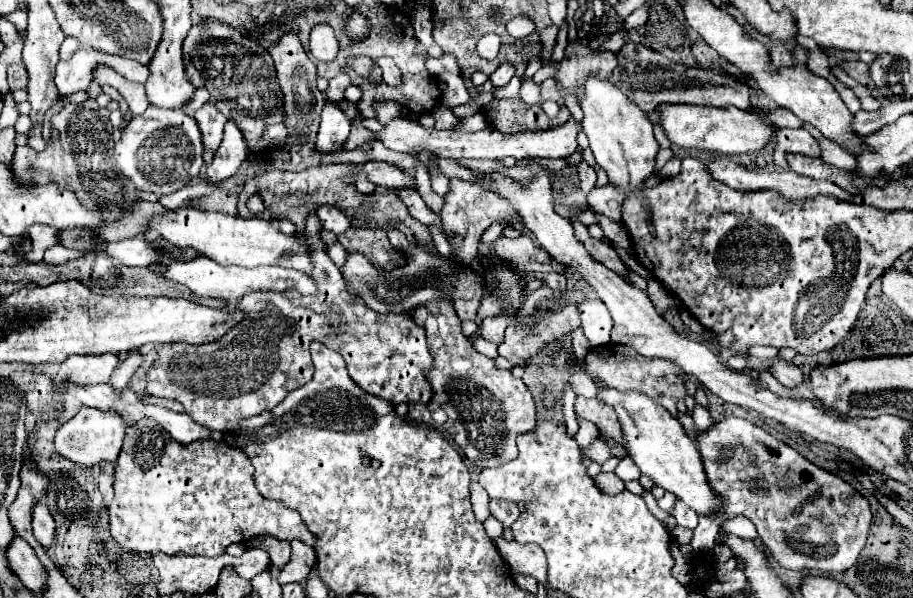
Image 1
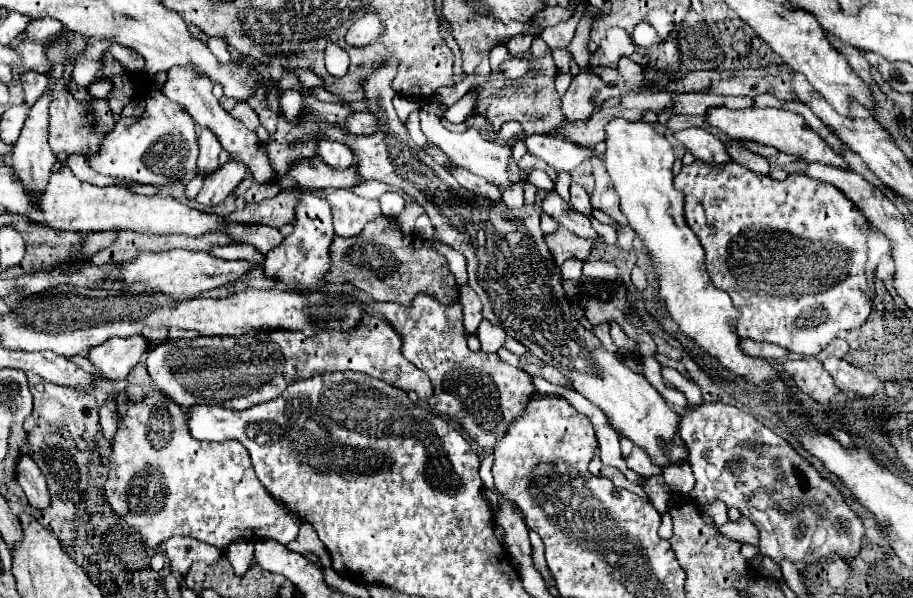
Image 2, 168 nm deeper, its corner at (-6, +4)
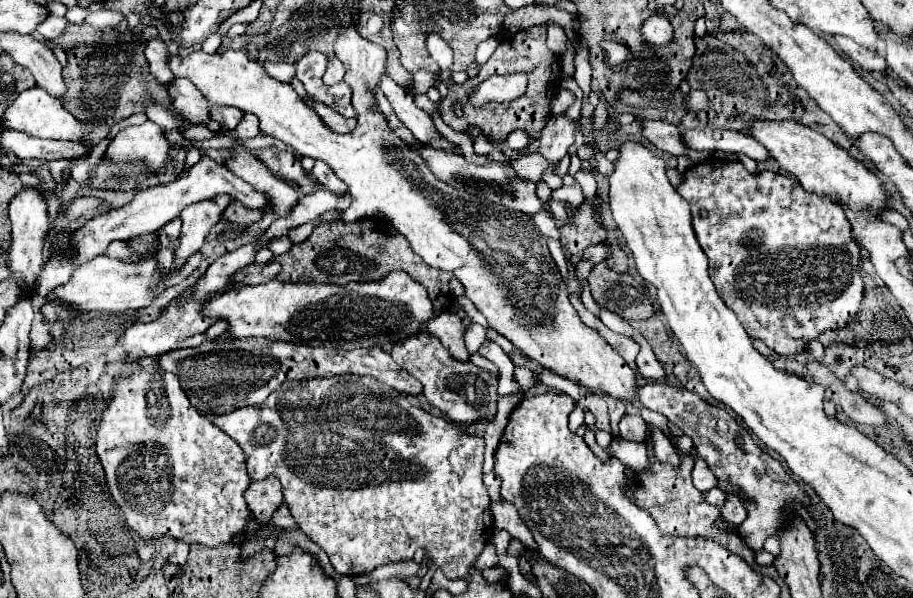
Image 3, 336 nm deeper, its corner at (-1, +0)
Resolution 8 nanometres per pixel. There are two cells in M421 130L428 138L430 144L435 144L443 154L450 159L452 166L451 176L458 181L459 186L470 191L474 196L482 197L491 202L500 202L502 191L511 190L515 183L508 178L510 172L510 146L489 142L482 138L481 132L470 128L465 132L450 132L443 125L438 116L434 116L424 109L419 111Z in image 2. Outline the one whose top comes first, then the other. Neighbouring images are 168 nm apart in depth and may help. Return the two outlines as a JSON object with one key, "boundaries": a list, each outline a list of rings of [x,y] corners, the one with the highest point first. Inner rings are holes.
{"boundaries":[[[[424,109],[419,111],[419,122],[421,130],[428,138],[429,143],[435,144],[443,154],[448,156],[452,168],[465,168],[465,170],[469,170],[474,175],[481,176],[486,181],[491,182],[500,191],[511,190],[514,187],[515,183],[508,178],[508,172],[511,171],[510,157],[512,156],[510,146],[484,140],[481,132],[475,130],[475,128],[470,128],[470,130],[460,133],[450,132],[442,125],[442,121],[438,116],[434,116],[434,114],[426,112]]],[[[452,168],[451,176],[458,181],[459,186],[470,191],[474,196],[482,197],[491,202],[500,202],[502,191],[481,176],[476,176],[465,168]]]]}

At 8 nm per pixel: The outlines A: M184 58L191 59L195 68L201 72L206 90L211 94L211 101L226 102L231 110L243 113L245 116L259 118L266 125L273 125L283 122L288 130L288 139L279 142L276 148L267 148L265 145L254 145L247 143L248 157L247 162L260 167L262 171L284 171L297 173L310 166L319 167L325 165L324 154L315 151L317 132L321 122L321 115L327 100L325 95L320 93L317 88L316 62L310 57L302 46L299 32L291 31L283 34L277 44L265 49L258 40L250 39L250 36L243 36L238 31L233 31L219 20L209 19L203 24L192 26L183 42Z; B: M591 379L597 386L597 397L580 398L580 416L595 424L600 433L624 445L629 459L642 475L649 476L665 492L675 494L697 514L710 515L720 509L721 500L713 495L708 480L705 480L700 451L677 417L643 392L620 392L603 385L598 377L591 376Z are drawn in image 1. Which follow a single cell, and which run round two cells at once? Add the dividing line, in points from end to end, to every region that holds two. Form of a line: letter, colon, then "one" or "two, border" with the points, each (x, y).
A: two, border (268, 50), (282, 97), (281, 110), (284, 116), (283, 121)
B: two, border (596, 398), (610, 406), (615, 412), (624, 445)

